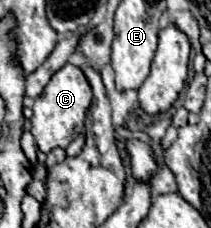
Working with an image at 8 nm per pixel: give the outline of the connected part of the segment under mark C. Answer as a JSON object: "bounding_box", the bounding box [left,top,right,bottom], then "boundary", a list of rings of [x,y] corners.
{"bounding_box":[31,65,91,153],"boundary":[[[63,65],[47,83],[43,93],[35,99],[33,117],[31,117],[31,133],[37,141],[37,147],[43,153],[49,153],[55,147],[67,147],[81,131],[85,123],[85,113],[91,105],[91,85],[83,71],[75,65]]]}

